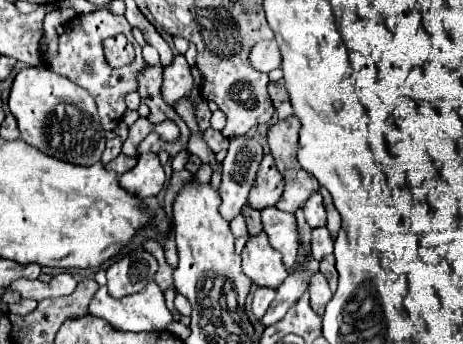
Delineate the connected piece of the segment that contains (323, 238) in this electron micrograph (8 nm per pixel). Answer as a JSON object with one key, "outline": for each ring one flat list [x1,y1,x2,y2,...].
{"outline":[[315,228,313,230,311,250,313,250,313,258,317,262,323,260,327,254,333,254,333,238,331,238,331,234,329,234,327,228]]}

